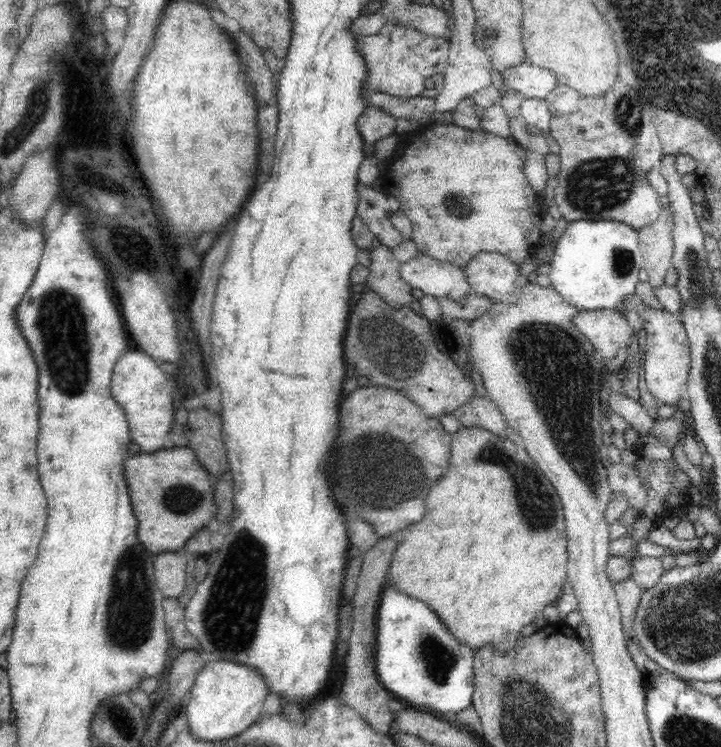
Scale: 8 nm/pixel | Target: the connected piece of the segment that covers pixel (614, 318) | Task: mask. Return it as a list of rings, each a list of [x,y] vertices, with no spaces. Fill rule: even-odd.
[[[611,309],[590,312],[579,311],[574,316],[572,324],[586,336],[592,347],[596,349],[596,353],[599,353],[602,358],[614,358],[620,348],[628,348],[630,338],[633,336],[632,319],[627,317],[627,314]]]

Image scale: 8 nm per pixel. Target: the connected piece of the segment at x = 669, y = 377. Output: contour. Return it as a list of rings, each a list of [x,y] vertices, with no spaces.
[[[634,294],[625,304],[628,314],[632,317],[641,317],[643,328],[648,333],[645,346],[644,376],[650,394],[657,399],[659,405],[676,406],[685,392],[686,380],[690,370],[690,344],[684,325],[680,317],[669,314],[664,309],[654,310],[646,306],[641,298]]]

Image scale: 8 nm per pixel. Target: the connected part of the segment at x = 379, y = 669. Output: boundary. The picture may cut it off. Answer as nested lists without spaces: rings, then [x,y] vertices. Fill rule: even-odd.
[[[392,583],[383,589],[377,608],[377,636],[375,644],[376,676],[389,694],[405,706],[434,714],[444,720],[452,718],[460,710],[468,708],[474,690],[473,656],[475,651],[468,643],[458,641],[430,605],[416,599]]]

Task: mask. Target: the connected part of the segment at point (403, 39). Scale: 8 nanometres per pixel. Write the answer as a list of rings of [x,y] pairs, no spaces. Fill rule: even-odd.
[[[387,21],[379,33],[359,37],[357,49],[363,56],[368,88],[395,97],[417,97],[425,89],[426,79],[446,73],[449,66],[449,39],[426,36],[417,30]]]

